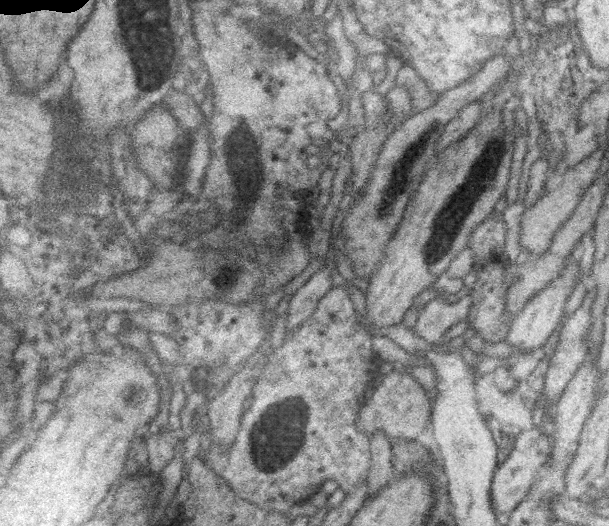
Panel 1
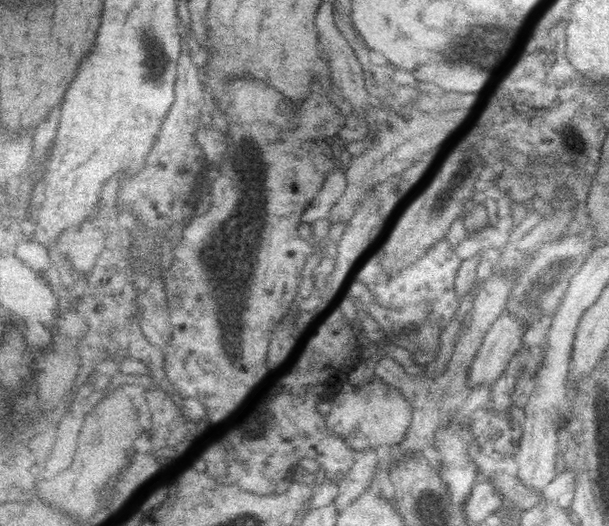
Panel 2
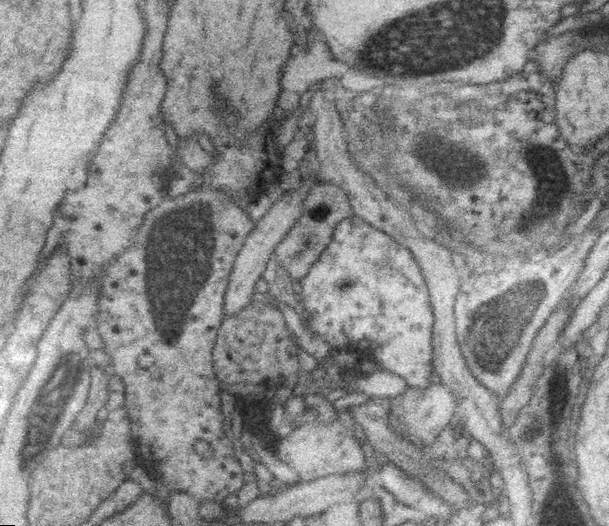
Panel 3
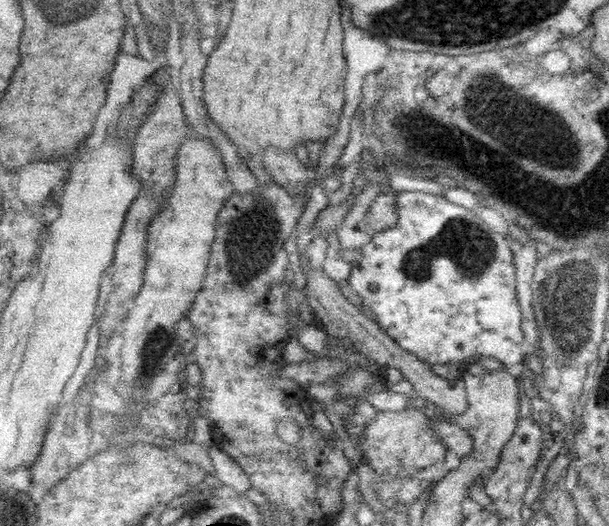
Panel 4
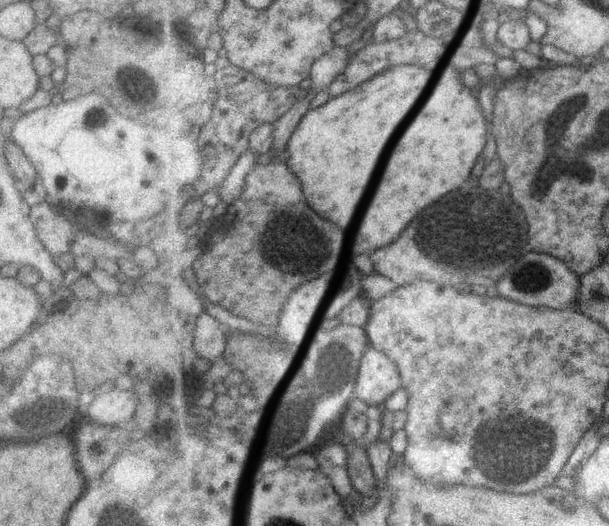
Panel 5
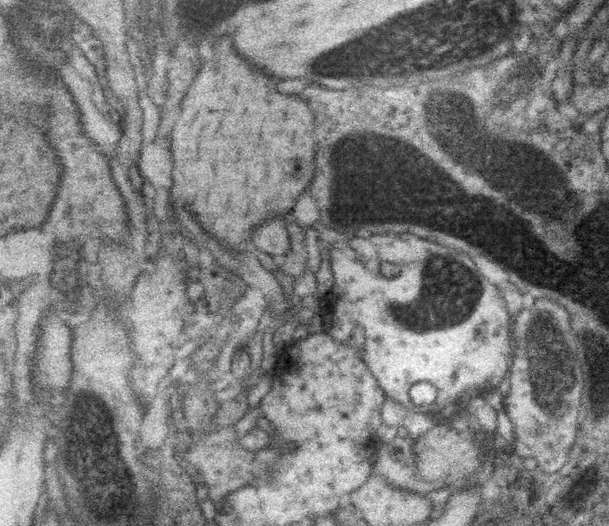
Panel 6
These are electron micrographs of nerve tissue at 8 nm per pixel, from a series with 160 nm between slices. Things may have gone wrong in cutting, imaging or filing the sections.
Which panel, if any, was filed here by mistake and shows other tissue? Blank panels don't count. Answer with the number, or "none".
5

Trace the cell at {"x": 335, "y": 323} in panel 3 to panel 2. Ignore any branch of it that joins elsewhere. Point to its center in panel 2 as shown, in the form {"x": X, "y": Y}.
{"x": 432, "y": 280}

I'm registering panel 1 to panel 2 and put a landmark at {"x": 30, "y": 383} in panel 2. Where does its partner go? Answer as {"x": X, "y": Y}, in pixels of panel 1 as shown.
{"x": 17, "y": 371}

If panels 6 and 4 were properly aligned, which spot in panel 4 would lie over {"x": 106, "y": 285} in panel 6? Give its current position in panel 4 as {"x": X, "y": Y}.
{"x": 127, "y": 230}

